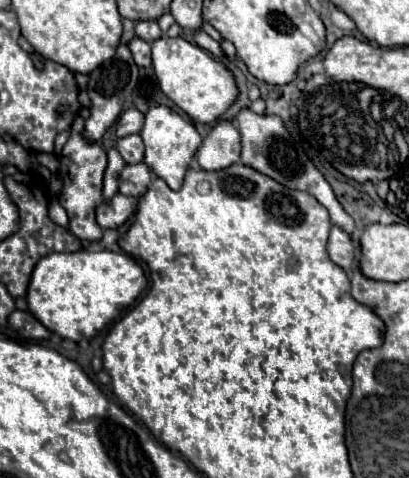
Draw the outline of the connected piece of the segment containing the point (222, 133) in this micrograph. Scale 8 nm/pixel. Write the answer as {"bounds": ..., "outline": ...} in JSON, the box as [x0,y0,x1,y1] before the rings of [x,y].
{"bounds":[197,120,241,170],"outline":[[[219,120],[197,150],[197,162],[203,170],[221,170],[239,162],[241,138],[229,120]]]}

